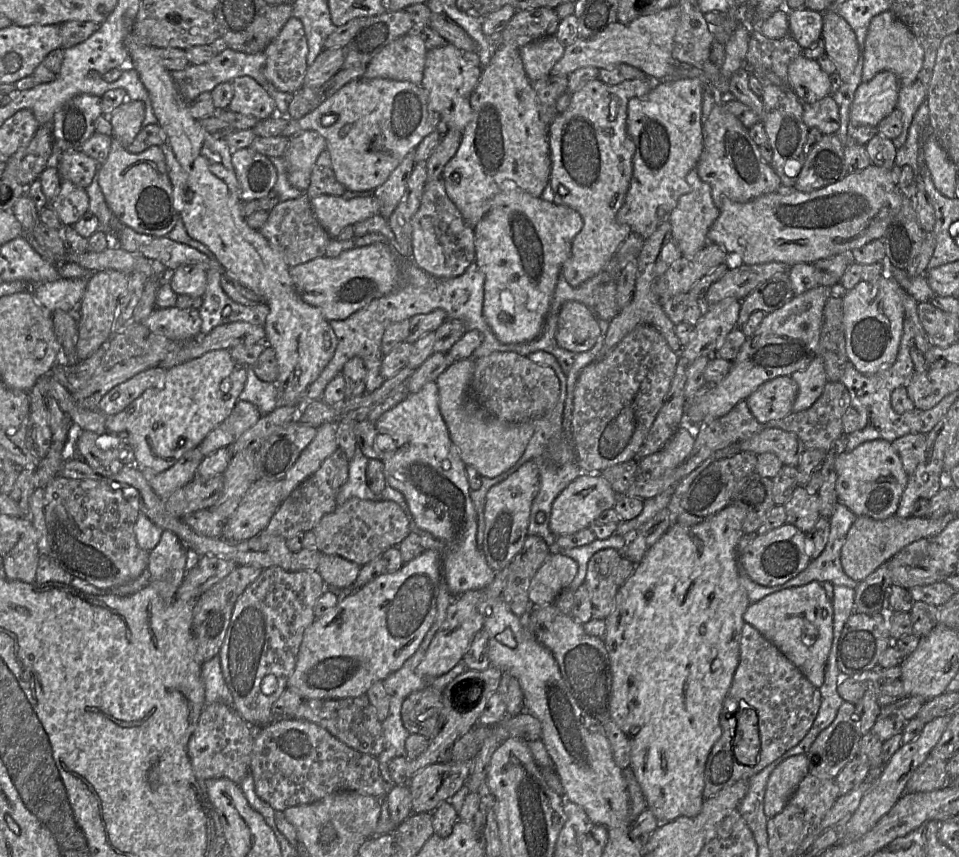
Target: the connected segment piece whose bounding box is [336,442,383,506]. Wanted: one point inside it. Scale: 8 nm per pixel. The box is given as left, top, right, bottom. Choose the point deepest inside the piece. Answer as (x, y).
(356, 486)

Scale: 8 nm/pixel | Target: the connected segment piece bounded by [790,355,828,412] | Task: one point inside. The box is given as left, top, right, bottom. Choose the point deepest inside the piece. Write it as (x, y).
(811, 381)

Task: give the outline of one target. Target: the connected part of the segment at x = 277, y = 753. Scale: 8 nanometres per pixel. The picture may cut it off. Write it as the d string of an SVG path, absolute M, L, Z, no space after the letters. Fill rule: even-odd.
M277 718L263 727L254 728L250 769L257 795L276 811L320 800L339 790L353 790L379 799L386 797L386 785L381 777L378 756L353 749L334 737L322 726L297 718Z

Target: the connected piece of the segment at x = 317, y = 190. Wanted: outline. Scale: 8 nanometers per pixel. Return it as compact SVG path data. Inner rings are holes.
M327 150L317 158L312 169L310 184L304 193L309 199L319 195L343 196L346 189L335 177L331 157Z

